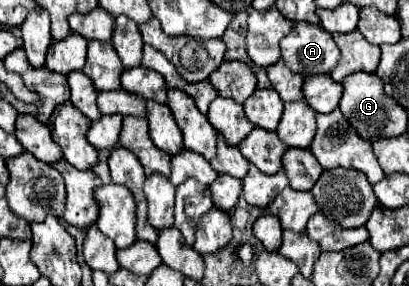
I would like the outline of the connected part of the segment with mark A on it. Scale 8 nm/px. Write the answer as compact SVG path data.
M295 23L291 33L281 41L281 59L285 61L291 71L299 73L301 77L311 77L311 75L329 75L335 63L339 61L339 47L333 41L333 37L323 31L321 25L311 25L311 23Z

